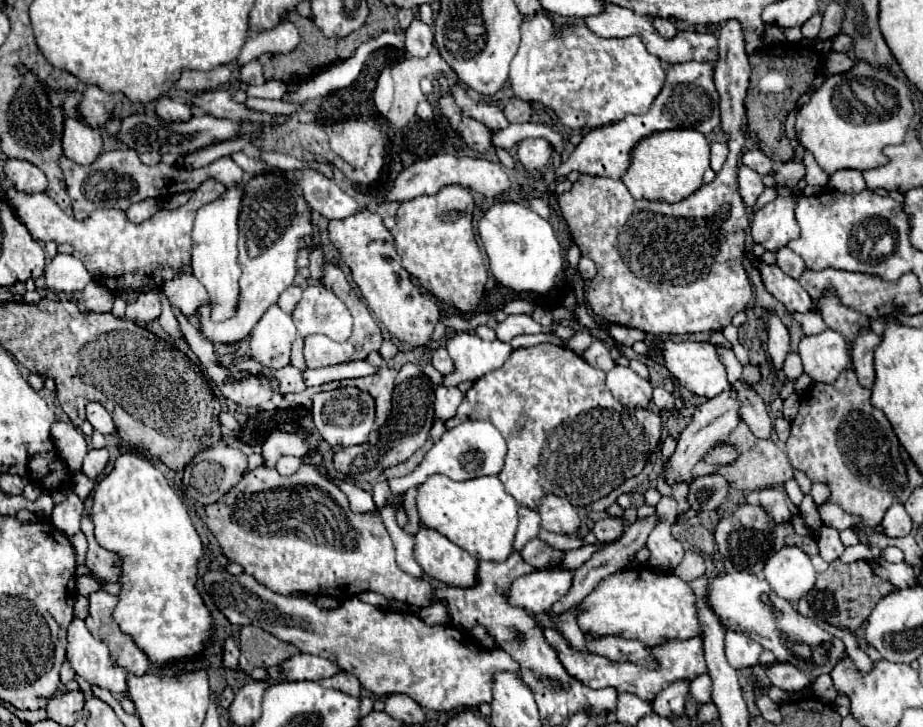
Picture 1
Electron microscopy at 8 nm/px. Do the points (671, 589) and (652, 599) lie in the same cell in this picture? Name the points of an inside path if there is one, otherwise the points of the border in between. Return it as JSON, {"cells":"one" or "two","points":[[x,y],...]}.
{"cells":"one","points":[[659,587],[647,595]]}

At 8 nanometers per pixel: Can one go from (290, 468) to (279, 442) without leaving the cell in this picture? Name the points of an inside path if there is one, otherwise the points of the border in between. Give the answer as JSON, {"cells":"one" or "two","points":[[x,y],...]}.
{"cells":"two","points":[[275,468],[275,465],[279,462],[279,459],[281,459],[281,457],[284,456],[298,457],[302,460]]}

